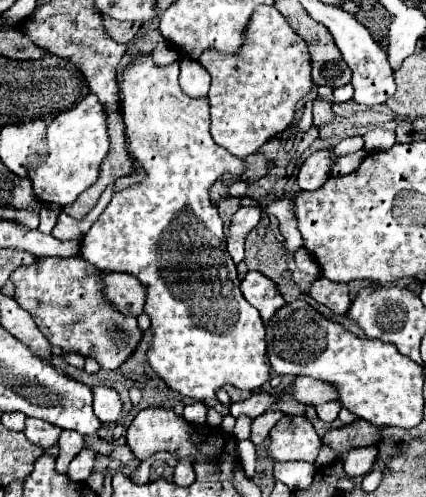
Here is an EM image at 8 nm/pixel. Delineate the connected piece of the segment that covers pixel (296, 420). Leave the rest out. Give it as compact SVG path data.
M284 415L270 431L266 455L272 461L310 461L318 457L321 438L312 423L304 417Z

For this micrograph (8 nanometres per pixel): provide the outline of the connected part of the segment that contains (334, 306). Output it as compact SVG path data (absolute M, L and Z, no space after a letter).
M322 277L312 283L310 295L314 301L330 307L334 313L348 311L348 285L346 283L334 283Z

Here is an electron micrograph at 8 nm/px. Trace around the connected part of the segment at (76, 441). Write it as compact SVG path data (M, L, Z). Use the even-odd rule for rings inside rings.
M62 431L58 445L60 445L60 453L56 457L56 469L58 469L58 473L66 473L68 471L68 463L72 461L72 457L78 451L82 451L84 437L78 435L76 431Z

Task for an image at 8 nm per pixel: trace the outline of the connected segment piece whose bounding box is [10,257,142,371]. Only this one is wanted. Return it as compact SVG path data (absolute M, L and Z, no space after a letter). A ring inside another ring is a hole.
M38 257L34 261L34 271L30 271L32 265L22 265L18 267L18 271L14 271L10 275L12 283L16 285L16 293L14 293L14 301L18 301L18 305L22 309L26 309L34 323L38 325L38 329L42 331L42 335L50 341L50 345L60 347L64 351L74 351L80 355L90 355L94 357L102 369L118 369L128 357L130 353L136 349L142 333L138 329L136 319L118 315L118 311L114 311L104 299L102 299L102 275L100 271L86 263L86 259L82 257Z

